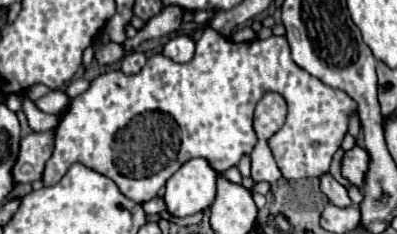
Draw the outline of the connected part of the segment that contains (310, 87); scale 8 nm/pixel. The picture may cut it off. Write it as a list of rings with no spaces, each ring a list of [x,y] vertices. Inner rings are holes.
[[[207,26],[203,36],[197,40],[195,56],[185,64],[173,62],[163,54],[153,54],[137,74],[123,74],[121,70],[99,74],[89,84],[89,88],[73,100],[67,114],[59,120],[59,126],[55,130],[55,148],[45,164],[43,184],[57,184],[73,162],[81,162],[111,178],[125,196],[143,204],[155,198],[165,186],[167,178],[171,178],[171,174],[175,174],[179,166],[183,166],[191,158],[207,158],[217,172],[225,172],[231,166],[237,166],[245,154],[251,154],[253,146],[257,144],[253,130],[253,110],[257,100],[269,90],[279,92],[285,98],[289,110],[283,128],[269,140],[271,152],[283,176],[287,180],[295,180],[327,174],[333,154],[341,148],[341,142],[347,134],[349,118],[351,112],[357,110],[357,102],[343,90],[331,88],[299,68],[291,60],[285,36],[271,36],[267,40],[257,38],[239,44]]]

